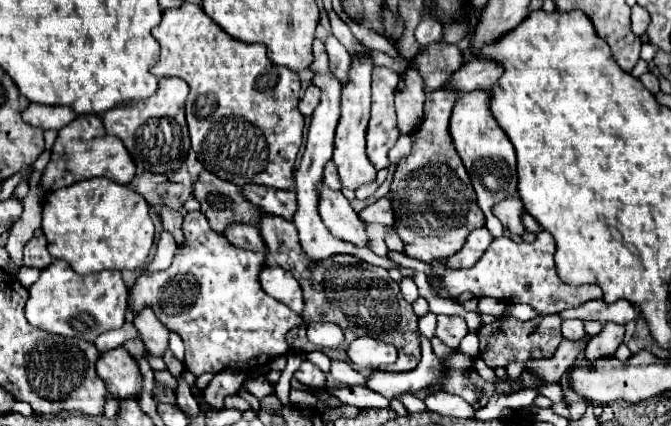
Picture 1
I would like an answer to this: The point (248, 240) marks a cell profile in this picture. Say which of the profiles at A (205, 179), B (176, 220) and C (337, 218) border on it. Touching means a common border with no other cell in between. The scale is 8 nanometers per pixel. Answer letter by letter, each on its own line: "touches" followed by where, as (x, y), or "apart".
A: touches (241, 223)
B: apart
C: apart

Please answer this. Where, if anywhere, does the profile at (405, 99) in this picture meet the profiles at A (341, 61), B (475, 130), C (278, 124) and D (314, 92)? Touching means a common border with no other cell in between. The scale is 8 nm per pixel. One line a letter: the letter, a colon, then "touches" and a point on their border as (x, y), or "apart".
A: apart
B: apart
C: apart
D: apart

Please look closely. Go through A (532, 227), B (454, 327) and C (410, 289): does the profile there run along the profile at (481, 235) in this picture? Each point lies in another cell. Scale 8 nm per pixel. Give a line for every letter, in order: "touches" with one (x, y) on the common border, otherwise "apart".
A: apart
B: apart
C: apart

